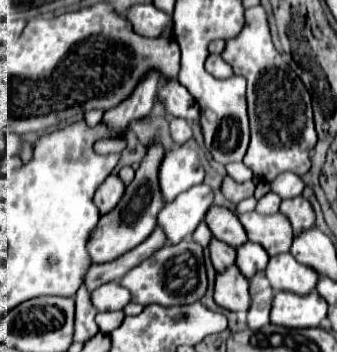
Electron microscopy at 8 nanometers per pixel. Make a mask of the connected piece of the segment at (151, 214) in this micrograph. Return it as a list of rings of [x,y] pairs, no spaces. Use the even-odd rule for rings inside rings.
[[[150,143],[146,147],[146,155],[136,171],[134,181],[126,187],[122,201],[116,205],[112,213],[100,217],[96,231],[90,235],[90,243],[88,243],[88,251],[94,263],[106,263],[116,259],[118,255],[124,255],[126,251],[140,245],[156,229],[158,213],[166,205],[166,201],[162,199],[160,181],[158,181],[158,165],[162,163],[164,155],[166,155],[166,149],[160,143]]]

